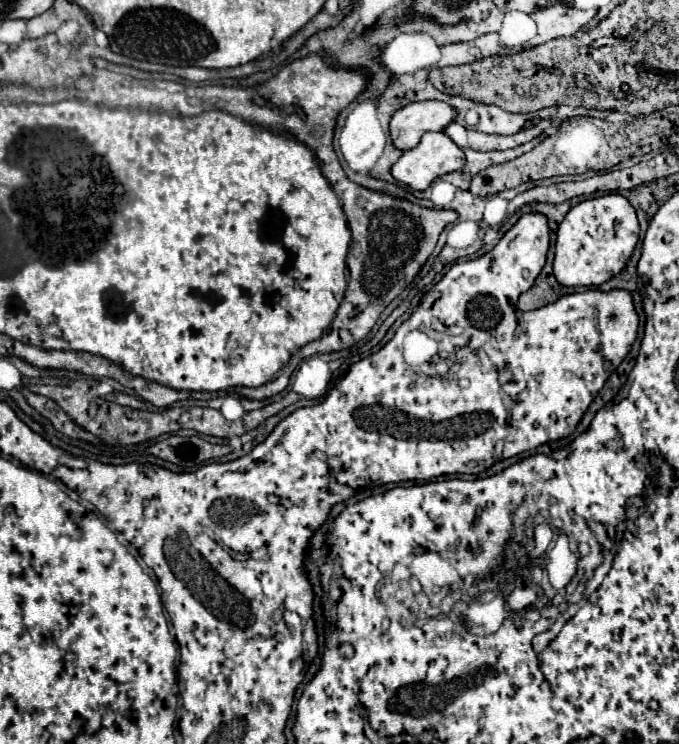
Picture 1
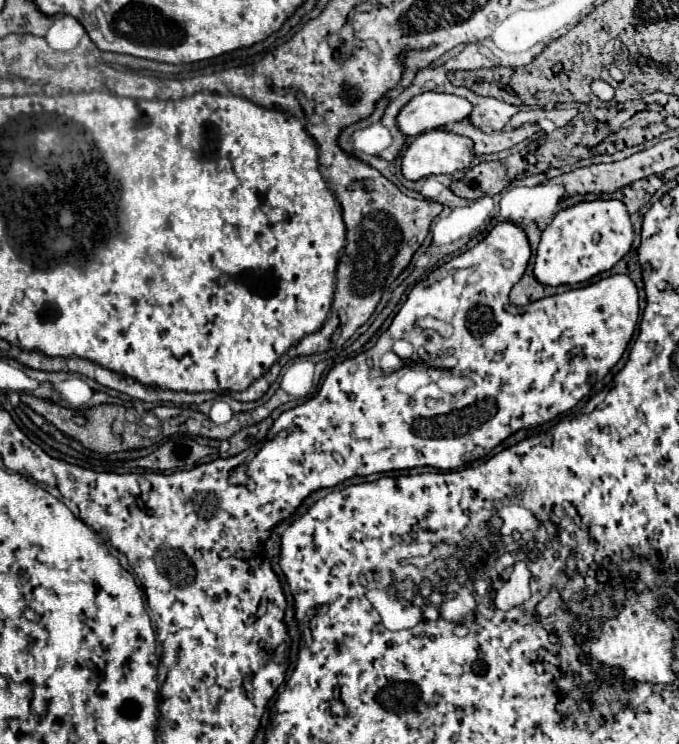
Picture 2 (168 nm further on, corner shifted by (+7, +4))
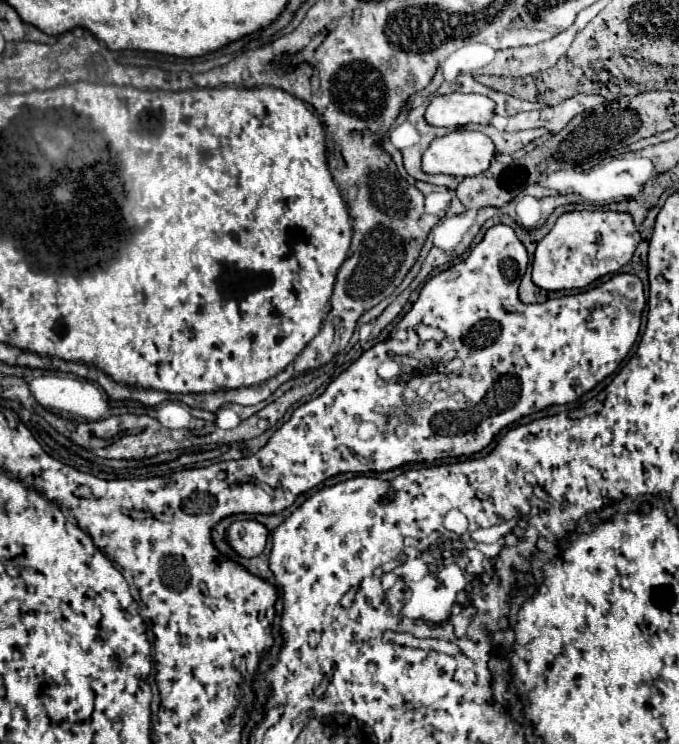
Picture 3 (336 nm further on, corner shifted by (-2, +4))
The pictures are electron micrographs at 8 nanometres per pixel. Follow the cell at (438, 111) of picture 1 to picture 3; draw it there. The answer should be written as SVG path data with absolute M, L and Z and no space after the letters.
M446 94L436 96L428 110L426 120L432 126L464 126L464 124L482 124L488 126L494 116L494 100L484 94Z

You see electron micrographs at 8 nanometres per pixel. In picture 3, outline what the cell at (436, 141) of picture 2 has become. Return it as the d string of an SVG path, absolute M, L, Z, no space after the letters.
M454 130L442 138L436 138L428 146L428 150L422 156L422 170L428 174L450 174L458 178L478 176L490 168L494 156L496 156L494 142L486 134L472 130Z

